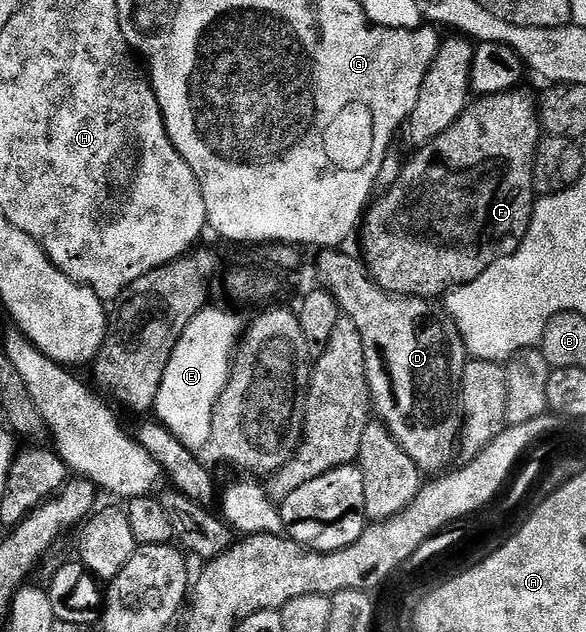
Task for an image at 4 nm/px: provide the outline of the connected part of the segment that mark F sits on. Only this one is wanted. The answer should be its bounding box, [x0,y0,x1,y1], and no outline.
[361,89,541,301]

